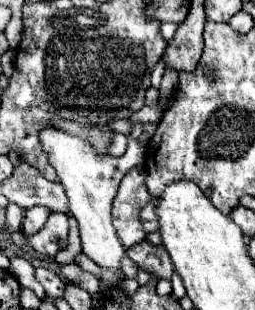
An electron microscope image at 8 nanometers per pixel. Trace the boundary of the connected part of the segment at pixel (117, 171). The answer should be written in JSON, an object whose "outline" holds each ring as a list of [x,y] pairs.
{"outline":[[[44,129],[40,133],[44,151],[48,153],[48,159],[52,167],[56,169],[60,183],[64,185],[70,201],[70,211],[76,217],[80,225],[80,239],[82,239],[82,251],[102,269],[108,269],[116,273],[118,279],[124,279],[124,273],[120,269],[120,263],[126,255],[126,247],[120,243],[116,229],[112,227],[112,197],[116,195],[116,185],[124,177],[126,171],[130,171],[136,165],[142,165],[146,161],[146,149],[132,137],[128,137],[128,149],[122,157],[98,157],[88,143],[84,143],[78,137],[72,137],[64,133],[62,129]]]}

